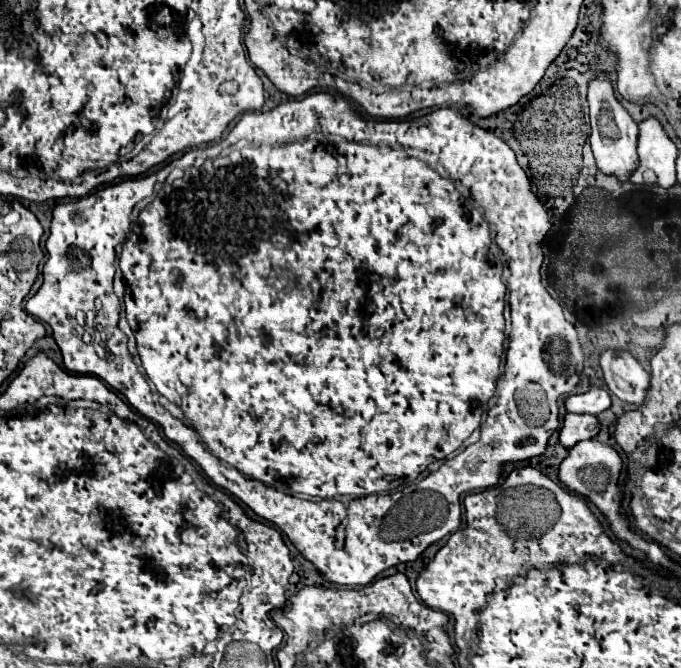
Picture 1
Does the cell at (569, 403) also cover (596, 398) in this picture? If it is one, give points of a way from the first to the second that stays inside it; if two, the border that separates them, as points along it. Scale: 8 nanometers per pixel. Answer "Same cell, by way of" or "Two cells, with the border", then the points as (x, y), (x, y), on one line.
Same cell, by way of (583, 406)

